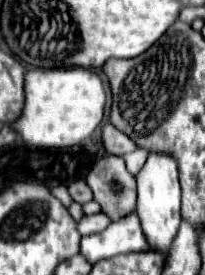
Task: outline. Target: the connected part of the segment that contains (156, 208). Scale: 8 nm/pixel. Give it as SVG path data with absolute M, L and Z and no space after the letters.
M150 152L146 164L138 172L138 208L136 214L142 220L146 240L154 244L152 250L164 252L170 248L174 232L180 224L180 182L178 182L178 160L168 152Z

